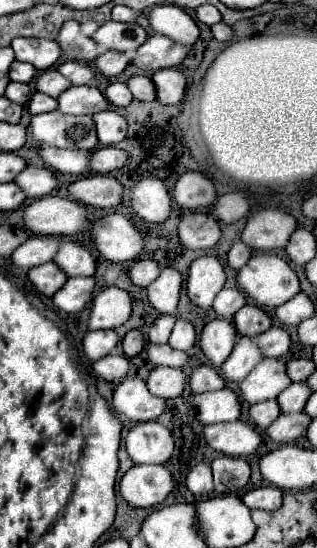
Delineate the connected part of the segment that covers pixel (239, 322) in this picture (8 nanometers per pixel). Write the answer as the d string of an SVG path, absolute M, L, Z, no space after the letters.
M244 305L236 315L234 315L234 325L242 335L256 337L272 327L270 317L256 305Z

